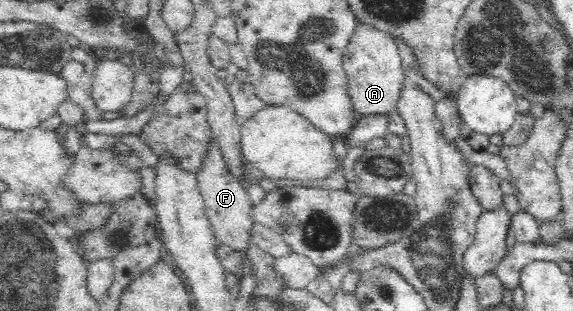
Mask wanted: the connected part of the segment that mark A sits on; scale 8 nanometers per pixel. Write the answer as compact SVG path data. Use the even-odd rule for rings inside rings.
M362 22L350 38L350 44L343 55L347 75L347 94L350 106L357 118L365 116L389 116L398 108L401 92L406 89L407 78L403 70L403 60L397 44L385 33Z

